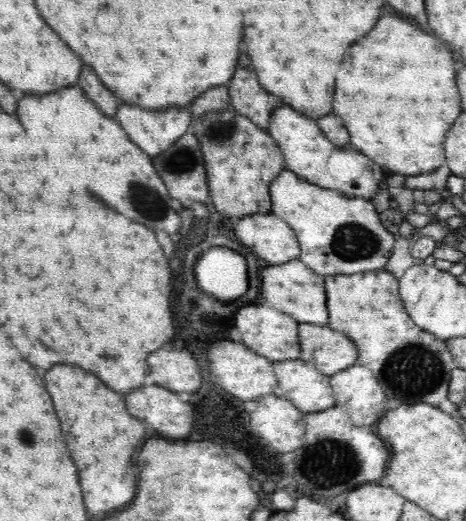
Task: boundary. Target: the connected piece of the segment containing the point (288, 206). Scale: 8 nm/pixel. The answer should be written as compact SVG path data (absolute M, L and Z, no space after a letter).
M288 168L280 170L269 182L271 212L294 231L300 245L299 259L316 274L352 274L385 268L394 253L394 236L380 221L368 198L348 197L338 189L306 181Z

